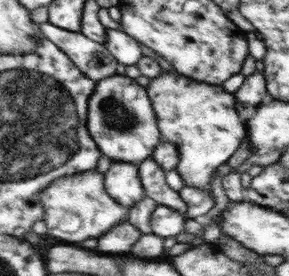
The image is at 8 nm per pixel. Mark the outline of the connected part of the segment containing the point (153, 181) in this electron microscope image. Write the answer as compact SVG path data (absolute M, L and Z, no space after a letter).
M153 157L139 165L139 175L145 186L146 195L158 205L173 208L189 218L189 205L180 197L180 192L175 191L166 180L166 171Z

